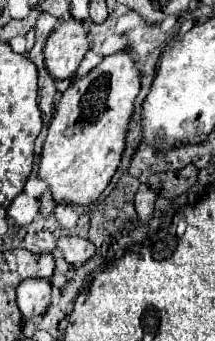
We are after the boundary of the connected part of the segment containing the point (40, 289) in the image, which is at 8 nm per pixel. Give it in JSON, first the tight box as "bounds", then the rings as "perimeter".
{"bounds":[16,280,50,320],"perimeter":[[[24,280],[16,290],[16,304],[24,320],[38,320],[50,306],[50,282]]]}

